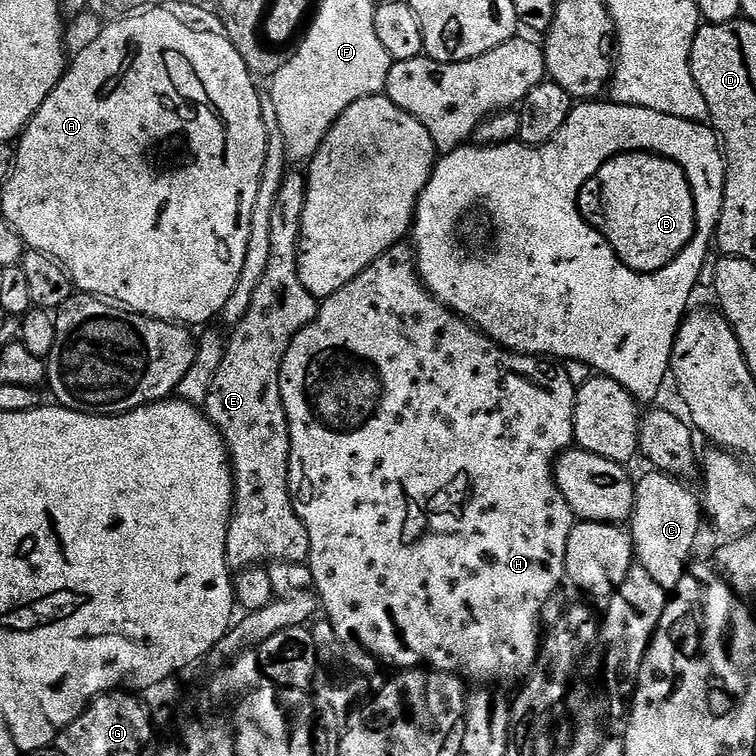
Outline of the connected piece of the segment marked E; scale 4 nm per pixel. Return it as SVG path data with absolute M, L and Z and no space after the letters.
M285 171L284 181L278 186L278 198L274 198L274 211L270 214L270 266L254 290L254 302L246 310L246 318L232 329L227 337L224 357L214 375L208 397L203 402L206 415L220 432L228 447L228 459L232 462L232 482L236 485L236 498L232 502L232 521L226 534L226 558L229 569L254 568L273 560L305 562L310 554L310 534L292 505L288 489L288 463L290 462L290 430L280 389L280 371L286 358L286 350L293 338L316 317L317 297L302 286L298 278L296 255L300 252L302 214L308 197L308 181L305 173Z

